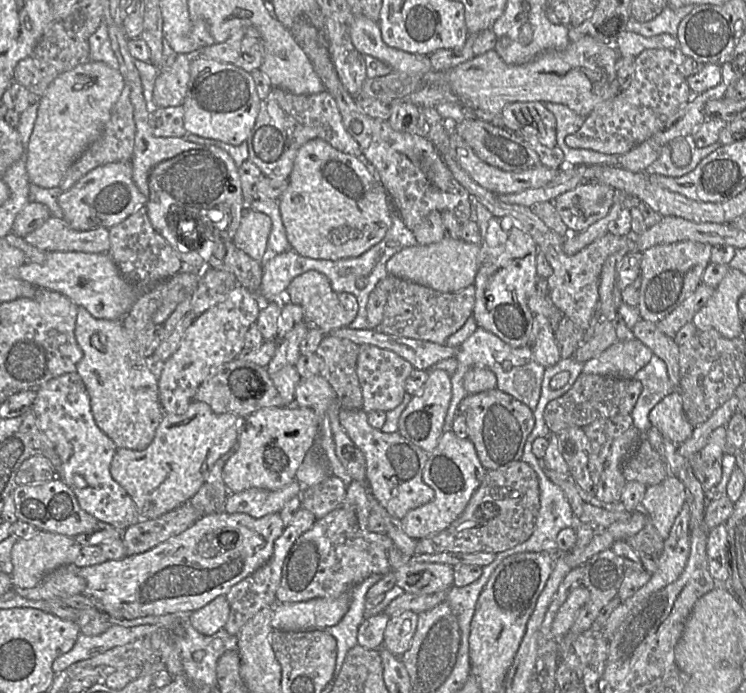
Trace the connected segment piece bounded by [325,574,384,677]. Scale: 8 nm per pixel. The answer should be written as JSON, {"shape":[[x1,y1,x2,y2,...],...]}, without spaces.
{"shape":[[374,574,353,587,350,591,350,607,343,619,337,625,325,629,337,641,335,677,340,672,348,651,358,643,358,630,364,620,366,610,367,591,383,576]]}

